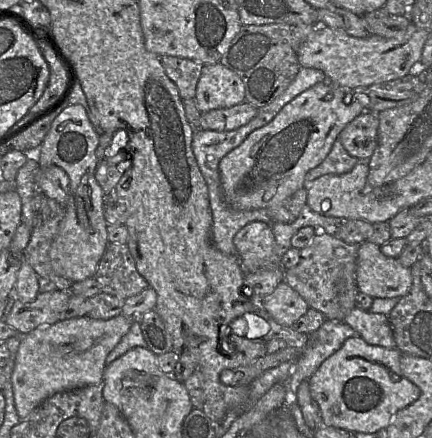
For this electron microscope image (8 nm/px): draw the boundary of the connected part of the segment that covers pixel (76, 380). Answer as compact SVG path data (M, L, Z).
M125 315L101 320L88 316L39 326L22 335L12 372L12 387L17 414L21 420L52 395L99 384L104 377L109 353L128 333L135 318Z

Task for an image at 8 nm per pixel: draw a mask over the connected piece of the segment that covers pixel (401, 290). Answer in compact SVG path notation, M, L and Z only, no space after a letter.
M364 241L359 244L356 260L356 282L359 291L372 298L400 298L406 295L412 285L411 270L403 266L398 258L385 256L380 246Z

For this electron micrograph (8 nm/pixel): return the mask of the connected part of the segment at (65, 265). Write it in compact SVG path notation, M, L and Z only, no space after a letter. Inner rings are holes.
M73 104L64 108L54 119L40 146L39 167L58 166L66 172L70 180L65 216L50 247L49 258L54 271L72 283L95 276L109 243L108 224L104 217L105 195L96 179L99 137L84 107Z

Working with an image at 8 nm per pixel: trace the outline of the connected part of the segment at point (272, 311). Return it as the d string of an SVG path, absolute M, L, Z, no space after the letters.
M282 281L274 291L261 299L260 306L277 323L283 326L293 326L309 309L309 305L301 295Z

